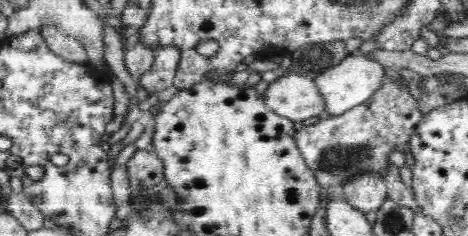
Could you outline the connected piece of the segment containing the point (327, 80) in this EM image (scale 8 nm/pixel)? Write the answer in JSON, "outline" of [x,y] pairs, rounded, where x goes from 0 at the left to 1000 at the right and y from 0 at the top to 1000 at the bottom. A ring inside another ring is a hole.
{"outline":[[[765,212],[746,225],[726,254],[726,267],[682,318],[673,347],[682,356],[684,386],[699,419],[699,475],[720,492],[791,419],[803,386],[818,377],[827,335],[825,284],[812,258],[803,258],[799,242],[786,242],[786,225],[774,225]]]}

